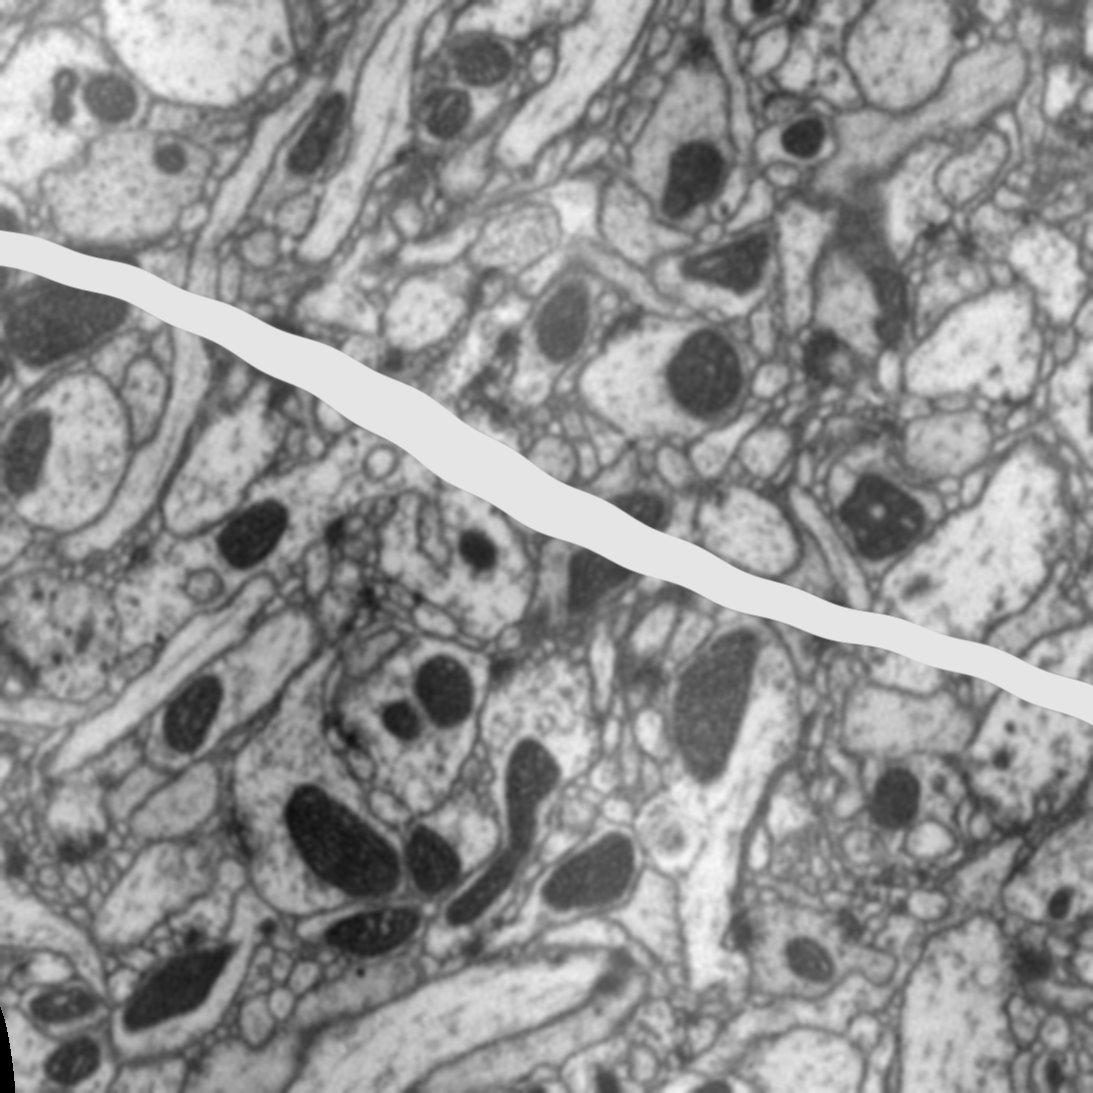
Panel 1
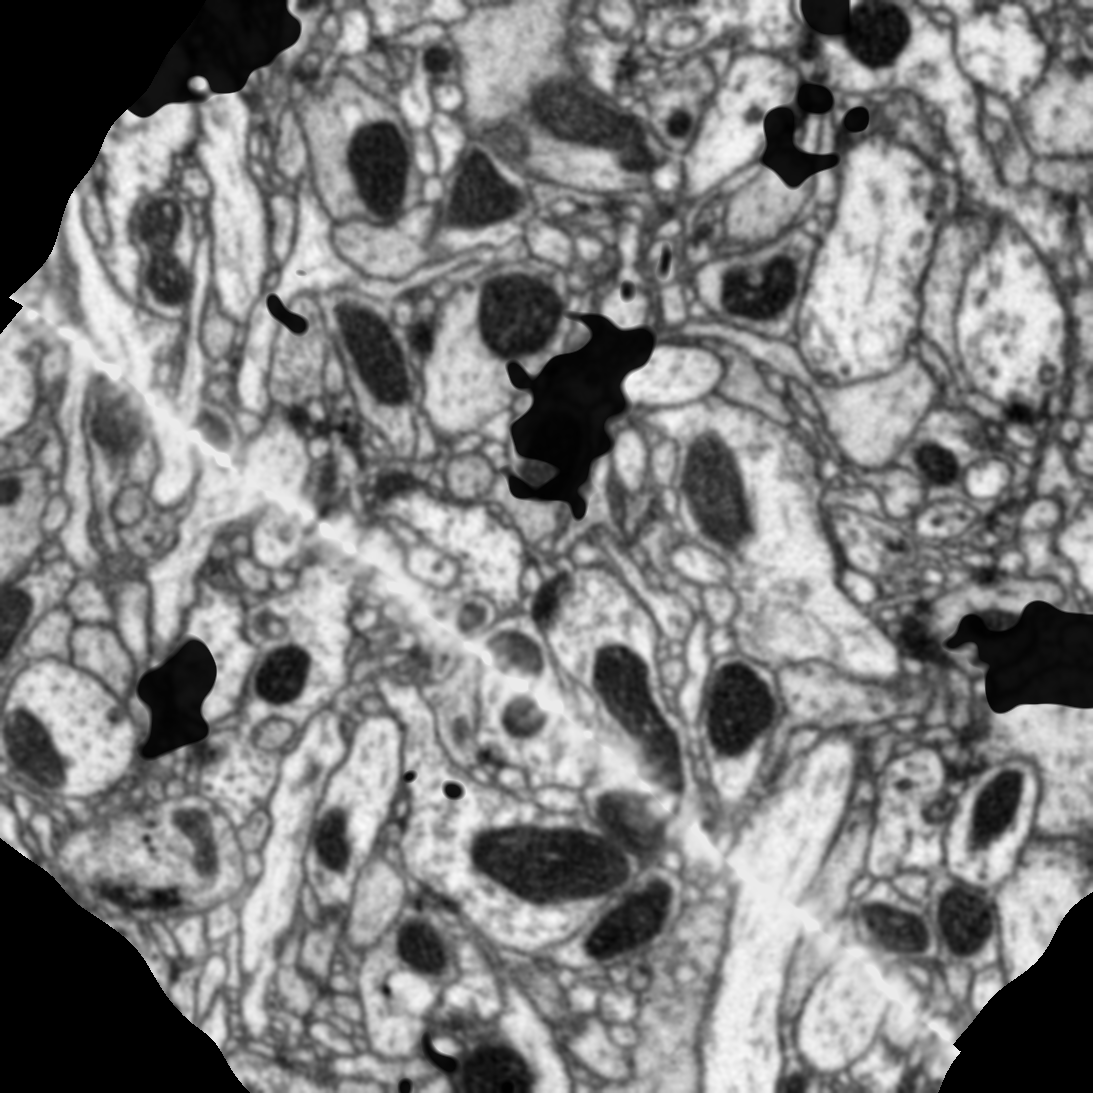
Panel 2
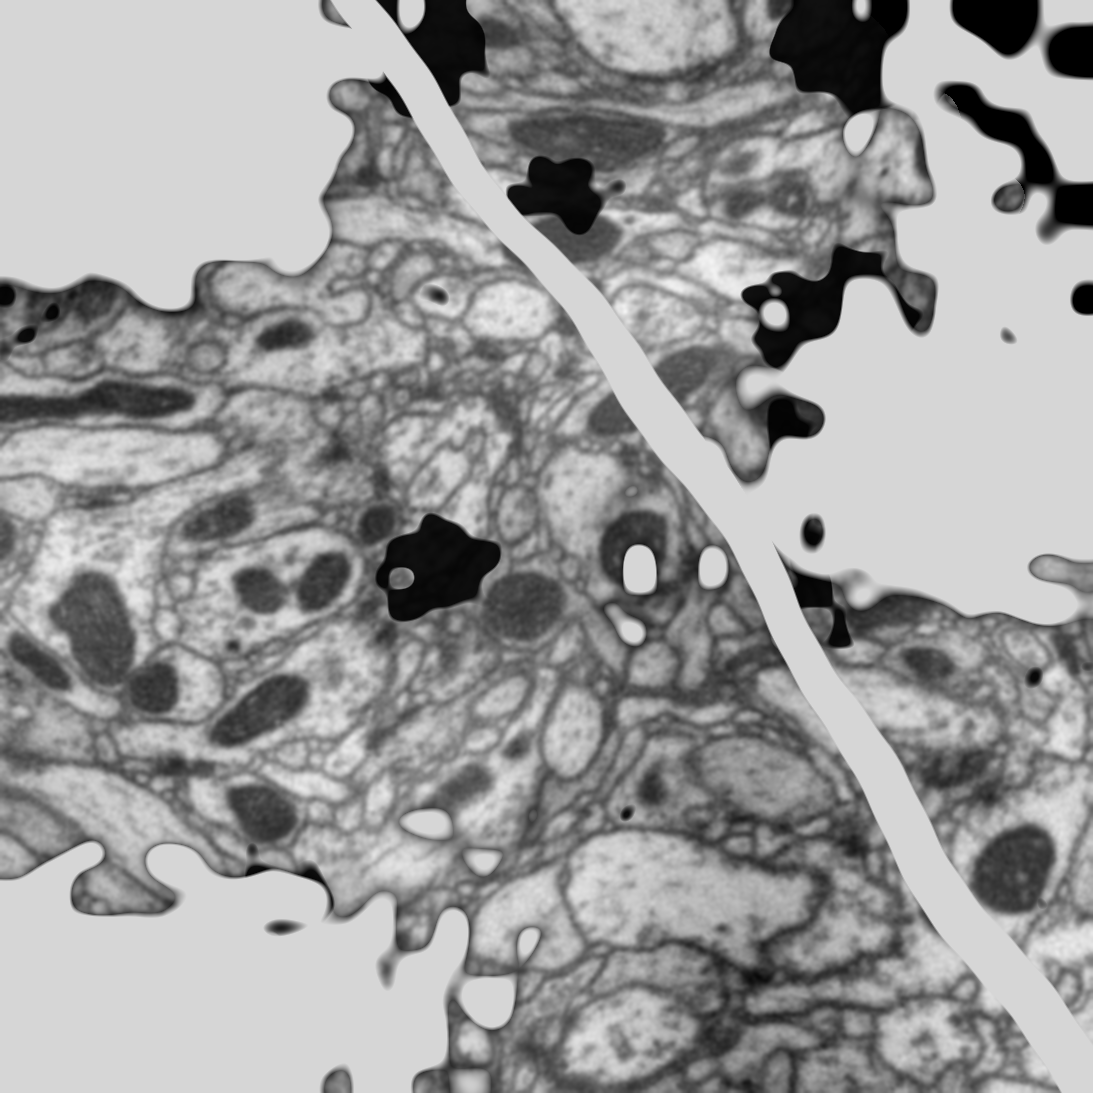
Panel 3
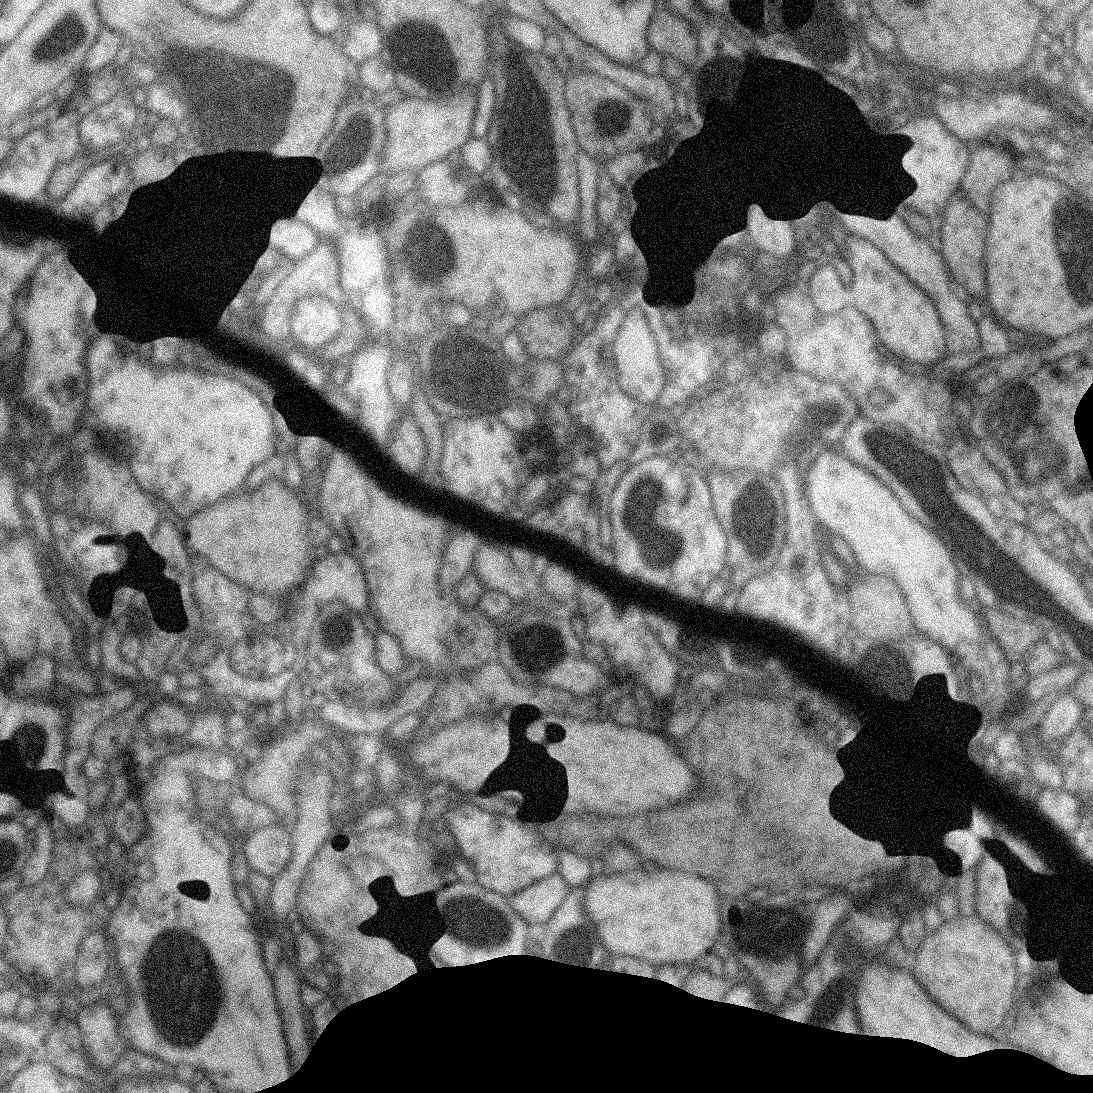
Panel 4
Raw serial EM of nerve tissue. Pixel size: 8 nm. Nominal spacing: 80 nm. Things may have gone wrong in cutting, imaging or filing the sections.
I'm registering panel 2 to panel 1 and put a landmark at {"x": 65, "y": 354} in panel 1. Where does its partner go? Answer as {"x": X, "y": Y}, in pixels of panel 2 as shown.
{"x": 4, "y": 662}

